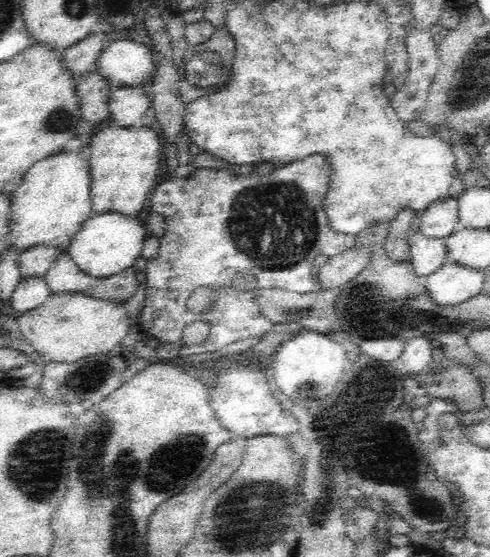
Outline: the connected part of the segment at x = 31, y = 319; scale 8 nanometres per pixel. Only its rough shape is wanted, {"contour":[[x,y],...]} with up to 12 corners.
{"contour":[[51,293],[18,317],[48,362],[108,354],[130,321],[124,303]]}

